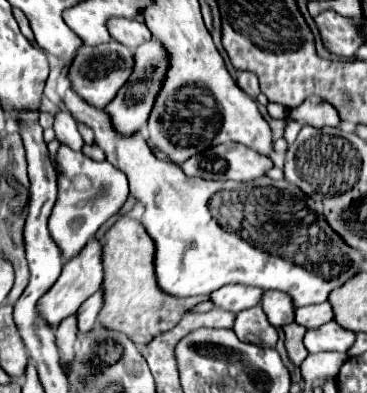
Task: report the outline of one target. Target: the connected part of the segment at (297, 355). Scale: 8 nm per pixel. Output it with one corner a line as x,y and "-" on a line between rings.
289,323
283,327
285,329
285,347
289,353
289,359
295,365
301,365
301,361
309,355
309,351
303,345
303,335
305,335
305,327
301,327
299,323

